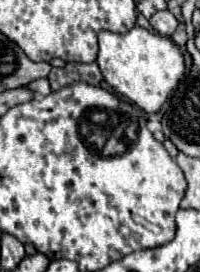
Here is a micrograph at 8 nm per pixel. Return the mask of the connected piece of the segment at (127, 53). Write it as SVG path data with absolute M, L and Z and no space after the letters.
M134 26L126 34L100 32L98 34L98 66L102 70L104 82L126 100L134 102L144 112L158 112L166 102L168 94L176 88L184 76L184 60L178 46L166 36L150 32L146 28Z

